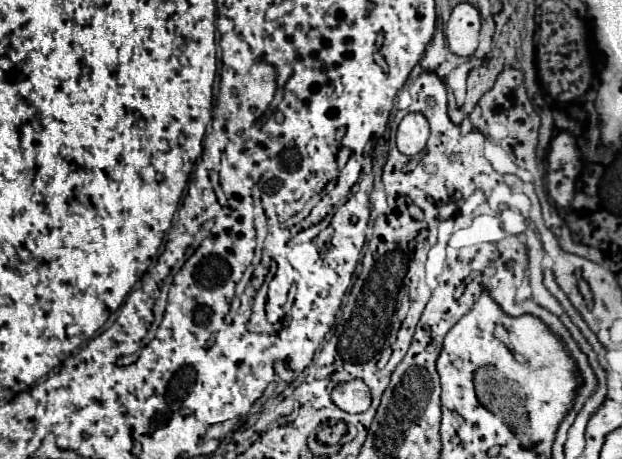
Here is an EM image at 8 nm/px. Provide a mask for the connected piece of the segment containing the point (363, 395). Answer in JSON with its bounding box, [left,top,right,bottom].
[331,379,371,413]

